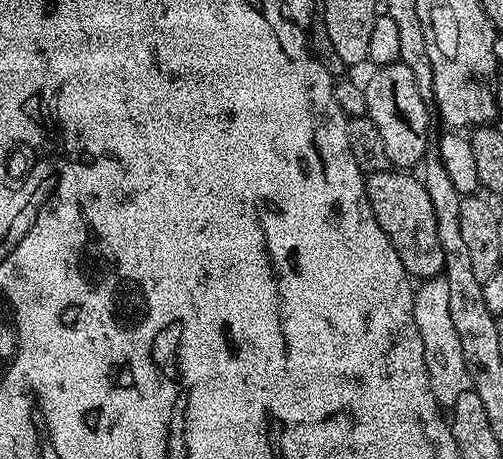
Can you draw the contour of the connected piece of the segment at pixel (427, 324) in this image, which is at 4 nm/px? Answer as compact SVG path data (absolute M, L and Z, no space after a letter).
M442 275L426 278L423 285L414 290L413 319L421 335L421 347L425 367L429 375L429 387L440 407L450 407L457 403L457 395L471 388L471 377L465 371L465 359L461 355L461 341L453 331L453 321L449 319L449 283Z

